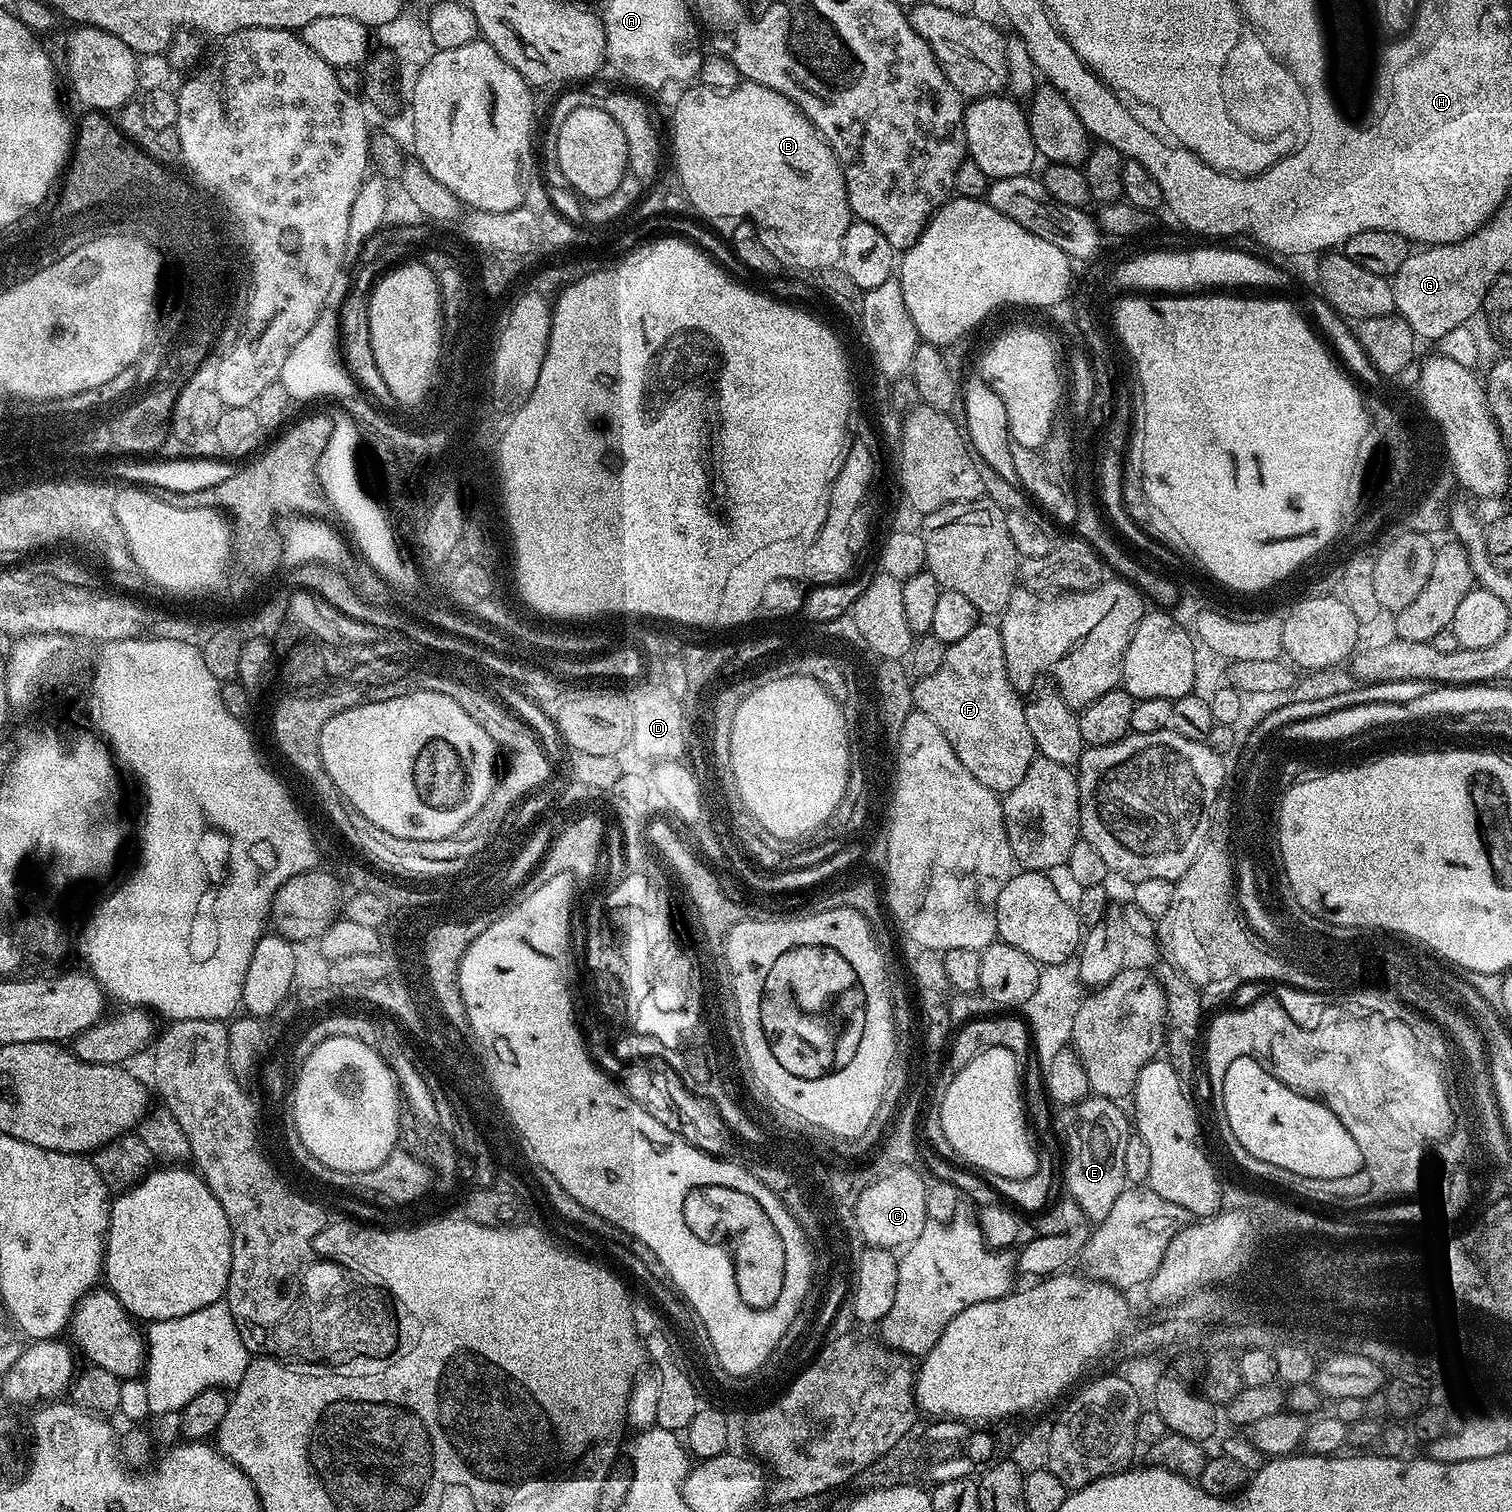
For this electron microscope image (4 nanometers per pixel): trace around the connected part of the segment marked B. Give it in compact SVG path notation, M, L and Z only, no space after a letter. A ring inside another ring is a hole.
M741 82L728 92L716 92L713 88L703 86L688 86L684 90L680 101L676 104L676 109L672 112L672 152L676 155L676 172L680 175L681 186L684 187L683 195L686 200L686 195L688 195L693 210L701 212L704 216L709 216L712 220L724 220L727 216L734 216L733 218L751 221L754 225L764 224L764 228L768 228L768 232L772 232L772 244L776 244L776 252L784 252L784 256L792 256L792 260L796 260L796 265L823 264L825 268L839 265L842 254L842 238L846 238L846 230L854 219L848 201L844 171L836 160L832 148L817 132L816 127L804 117L800 107L794 102L790 102L782 94L778 94L778 90L770 90L766 86L751 82Z

